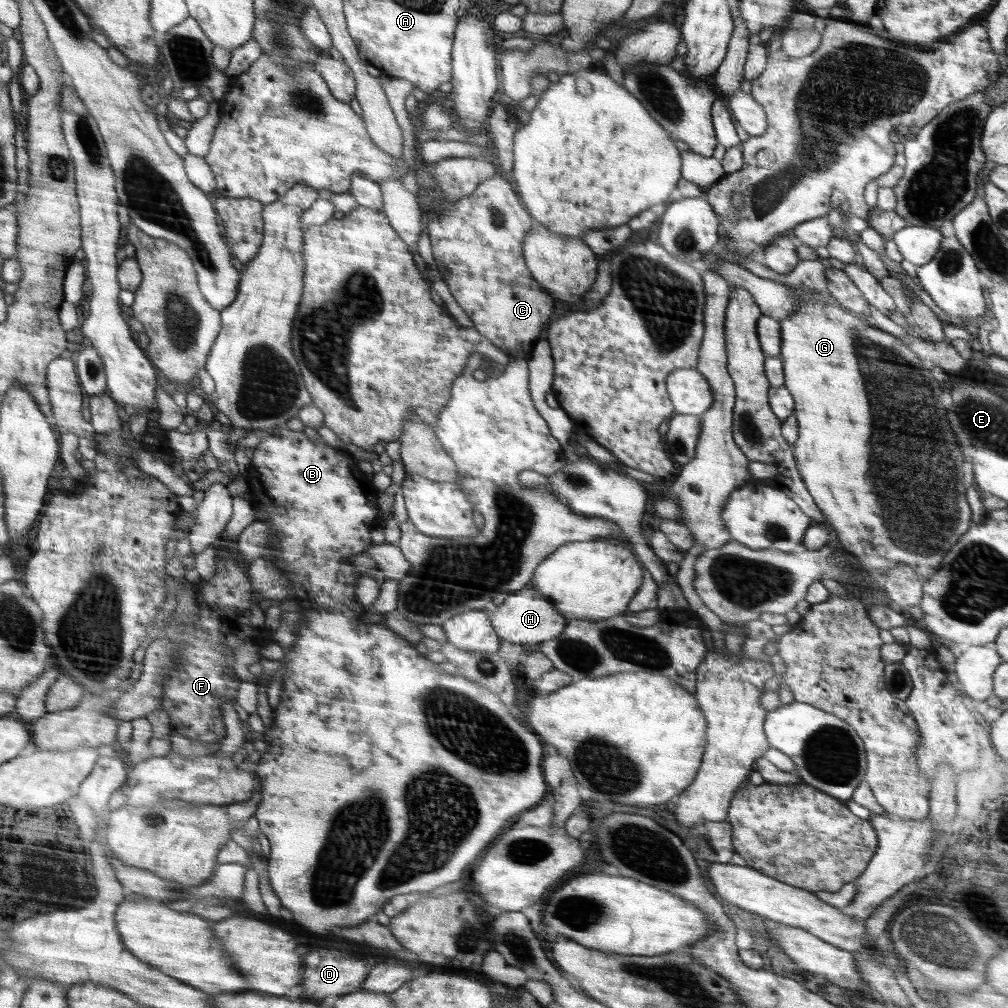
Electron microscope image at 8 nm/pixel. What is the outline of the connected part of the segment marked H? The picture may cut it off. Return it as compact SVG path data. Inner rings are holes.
M524 588L524 592L510 594L504 604L492 608L492 626L495 626L496 633L500 640L506 640L518 645L538 645L562 635L562 630L567 630L568 620L562 618L563 614L556 609L552 601L548 601L536 590Z

